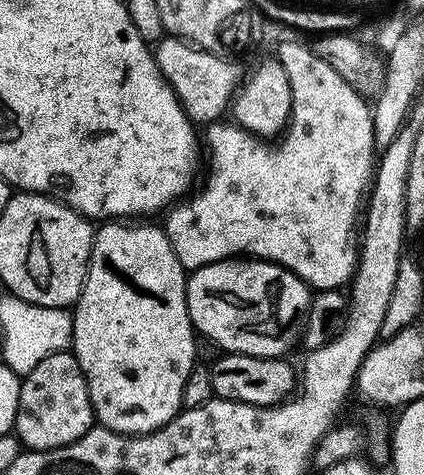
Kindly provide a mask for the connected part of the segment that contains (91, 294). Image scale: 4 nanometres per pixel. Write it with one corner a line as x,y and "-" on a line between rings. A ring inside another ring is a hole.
113,219
108,223
102,224
100,228
94,232
93,235
93,250
89,256
89,274
85,277
85,286
81,292
81,297
77,301
75,308
72,310
73,314
73,343
71,346
71,352
76,357
79,367
85,372
85,378
87,379
87,387
89,388
89,394
91,395
91,403
93,404
93,416
104,428
115,431
116,433
124,433
126,435
140,435
142,433
154,433
156,429
162,429
172,417
177,416
181,412
183,406
181,400
183,399
183,383
187,383
187,375
191,375
193,366
195,364
195,358
193,356
197,353
197,345
193,342
195,338
195,330
193,328
193,320
189,318
189,308
187,307
187,299
185,298
185,287
187,284
187,270
181,266
179,259
175,255
175,251
171,247
171,243
167,239
164,228
160,224
157,225
133,225
137,223
126,223
121,219

